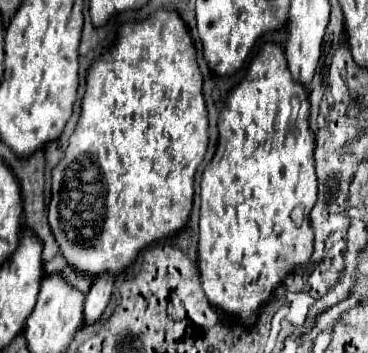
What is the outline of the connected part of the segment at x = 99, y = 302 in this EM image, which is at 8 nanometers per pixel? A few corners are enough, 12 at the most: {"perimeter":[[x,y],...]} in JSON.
{"perimeter":[[110,274],[94,278],[84,322],[96,324],[112,296]]}

